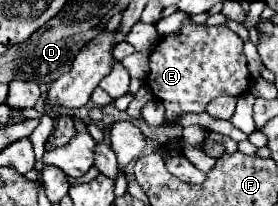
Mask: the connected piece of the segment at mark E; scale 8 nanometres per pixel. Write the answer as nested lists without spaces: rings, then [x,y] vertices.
[[[186,18],[180,34],[162,38],[150,56],[148,86],[164,102],[166,122],[170,124],[176,122],[178,114],[204,112],[206,104],[218,96],[244,94],[248,84],[250,72],[246,68],[242,38],[234,34],[226,24],[204,26],[192,24]]]

